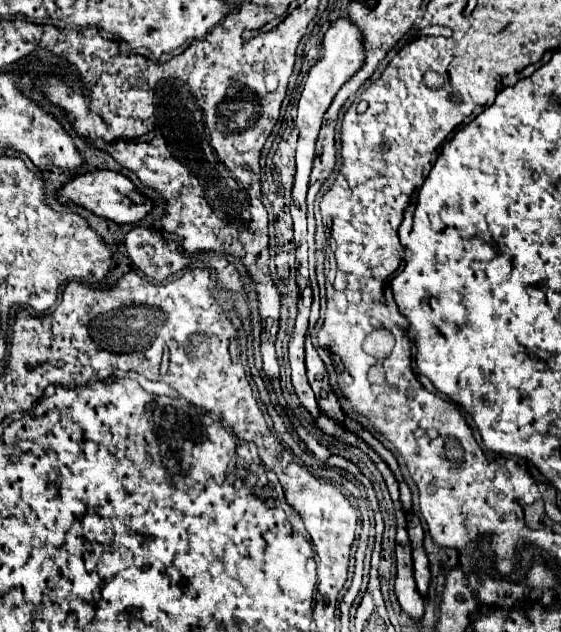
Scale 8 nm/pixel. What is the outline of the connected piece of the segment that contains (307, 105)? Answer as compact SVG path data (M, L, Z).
M348 16L338 18L326 32L324 36L324 56L320 62L316 62L304 82L304 90L298 100L298 116L296 116L296 126L300 130L298 138L298 150L296 150L296 176L294 180L310 180L310 170L312 170L312 160L314 160L314 144L318 138L318 130L322 124L322 116L328 110L326 104L332 104L336 92L346 84L364 64L364 38L362 32L358 30L356 24L350 22Z

